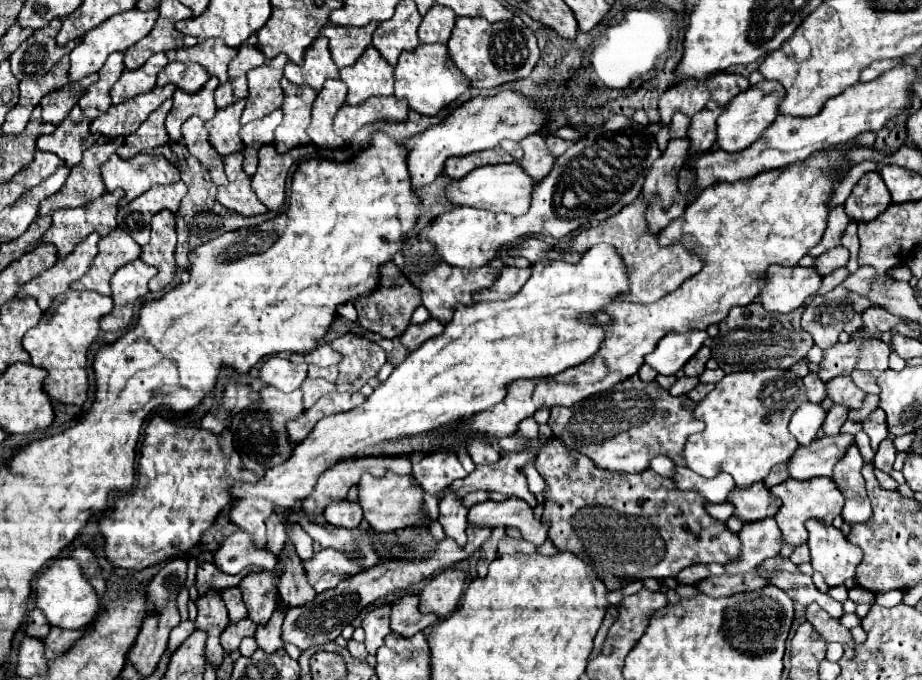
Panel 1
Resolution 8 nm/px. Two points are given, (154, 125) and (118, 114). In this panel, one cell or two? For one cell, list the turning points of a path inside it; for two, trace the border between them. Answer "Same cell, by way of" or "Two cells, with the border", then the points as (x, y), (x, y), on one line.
Two cells, with the border (125, 138), (135, 133), (138, 127), (152, 114), (152, 111), (160, 107), (166, 99), (173, 98)

